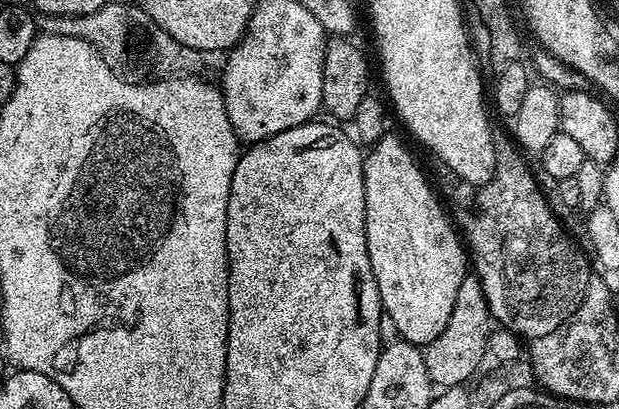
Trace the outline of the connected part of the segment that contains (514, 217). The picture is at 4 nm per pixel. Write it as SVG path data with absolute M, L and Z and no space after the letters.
M496 129L493 133L493 144L495 145L495 174L493 175L493 177L491 177L490 181L478 187L478 190L475 196L475 203L473 205L473 209L470 211L470 213L466 215L466 217L468 218L465 219L463 222L464 228L467 229L467 238L465 234L465 246L466 246L466 249L469 251L469 262L470 262L470 265L473 267L473 272L479 277L479 279L481 280L481 284L485 288L485 300L489 300L489 308L491 309L492 319L494 319L494 321L498 323L500 327L503 327L507 330L512 330L515 334L518 334L520 339L530 340L535 337L546 336L549 333L556 330L557 328L561 328L561 324L565 324L565 322L569 320L571 316L573 316L578 306L581 304L581 300L585 298L586 288L589 285L590 276L593 273L593 266L592 266L592 263L589 261L589 258L588 258L589 263L587 263L587 258L585 255L583 255L582 248L579 247L578 244L575 243L574 240L571 239L570 236L566 234L565 231L567 230L565 229L563 222L561 222L558 215L556 215L554 211L551 210L550 204L547 202L546 197L543 194L543 190L539 186L539 182L535 179L535 176L531 174L531 170L528 166L528 159L525 157L524 151L520 149L520 147L517 145L514 137L512 137L512 135L508 133L508 131L506 134L505 131Z

